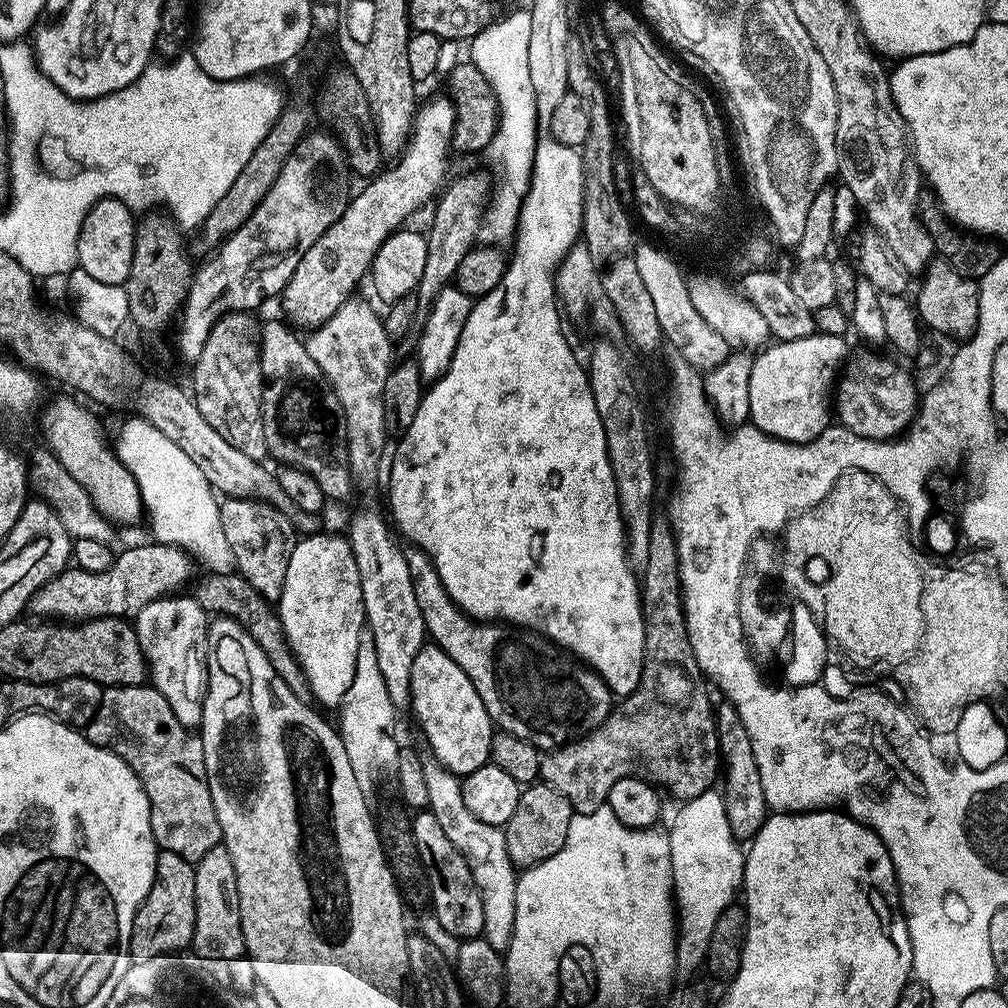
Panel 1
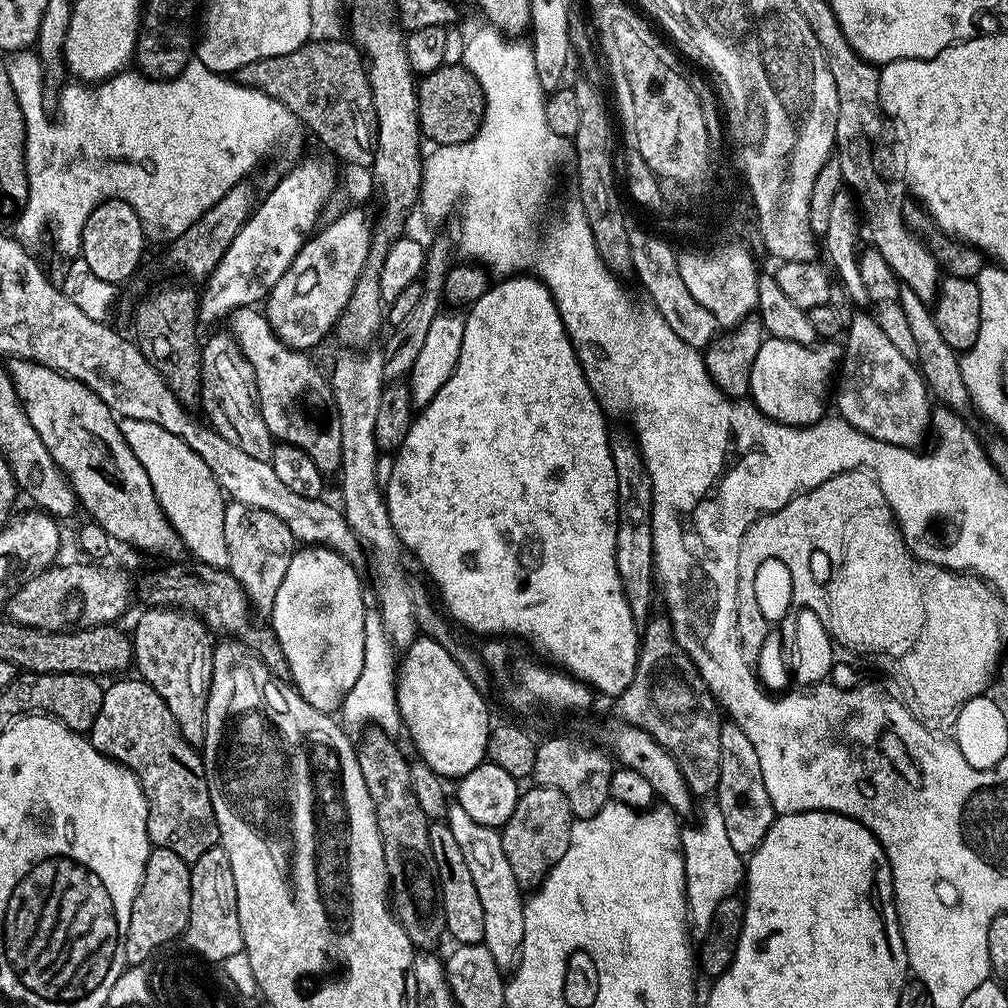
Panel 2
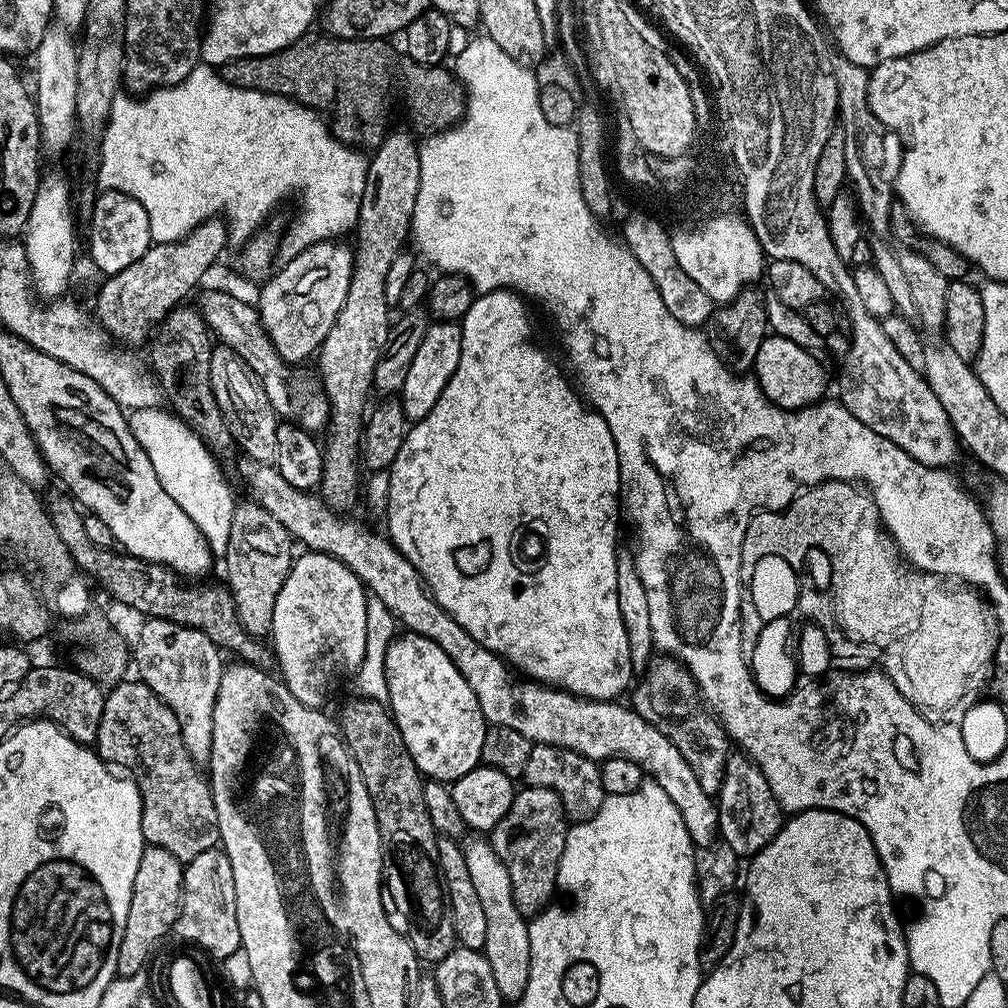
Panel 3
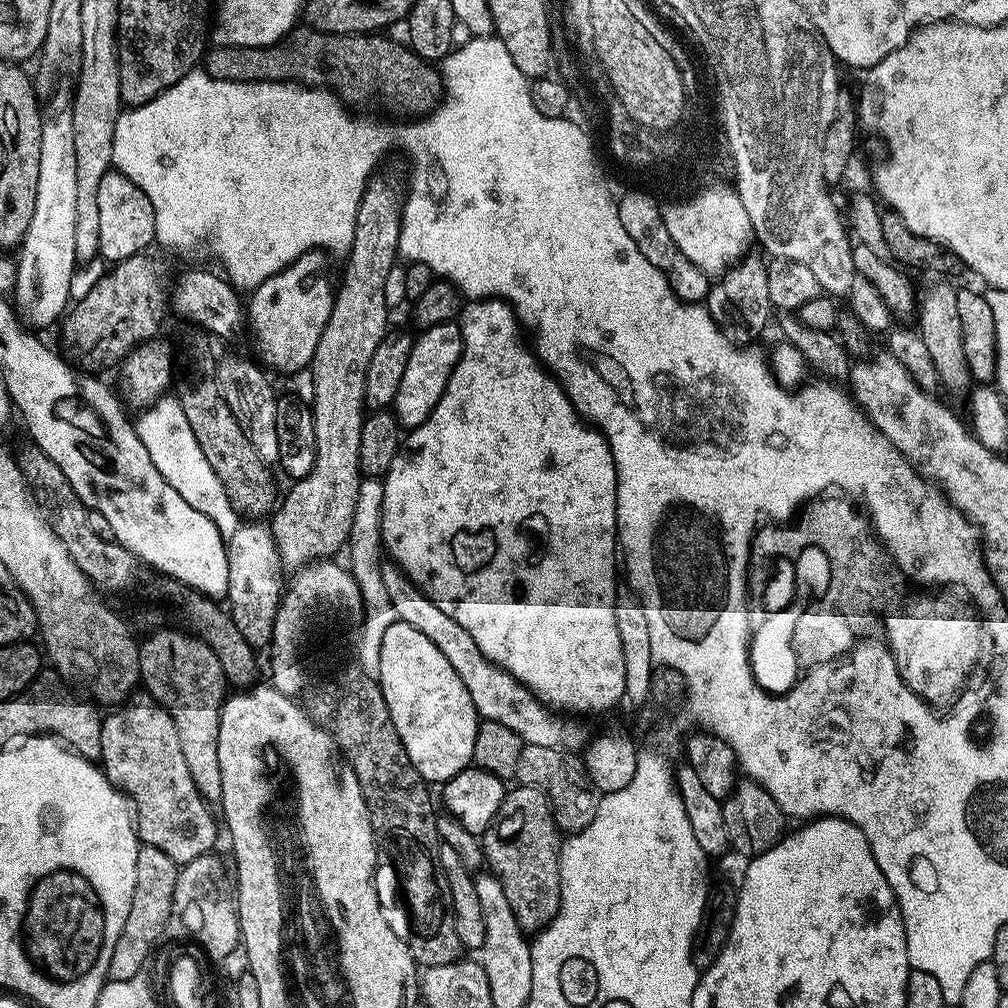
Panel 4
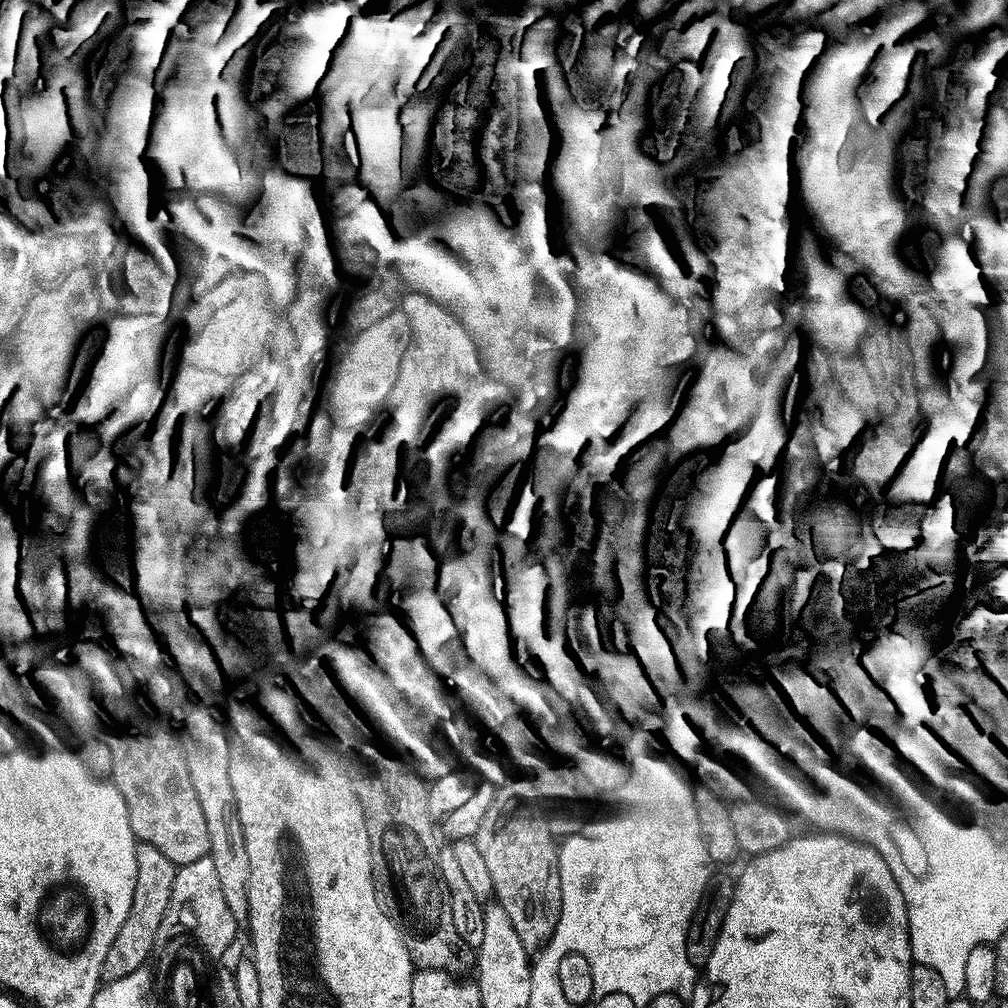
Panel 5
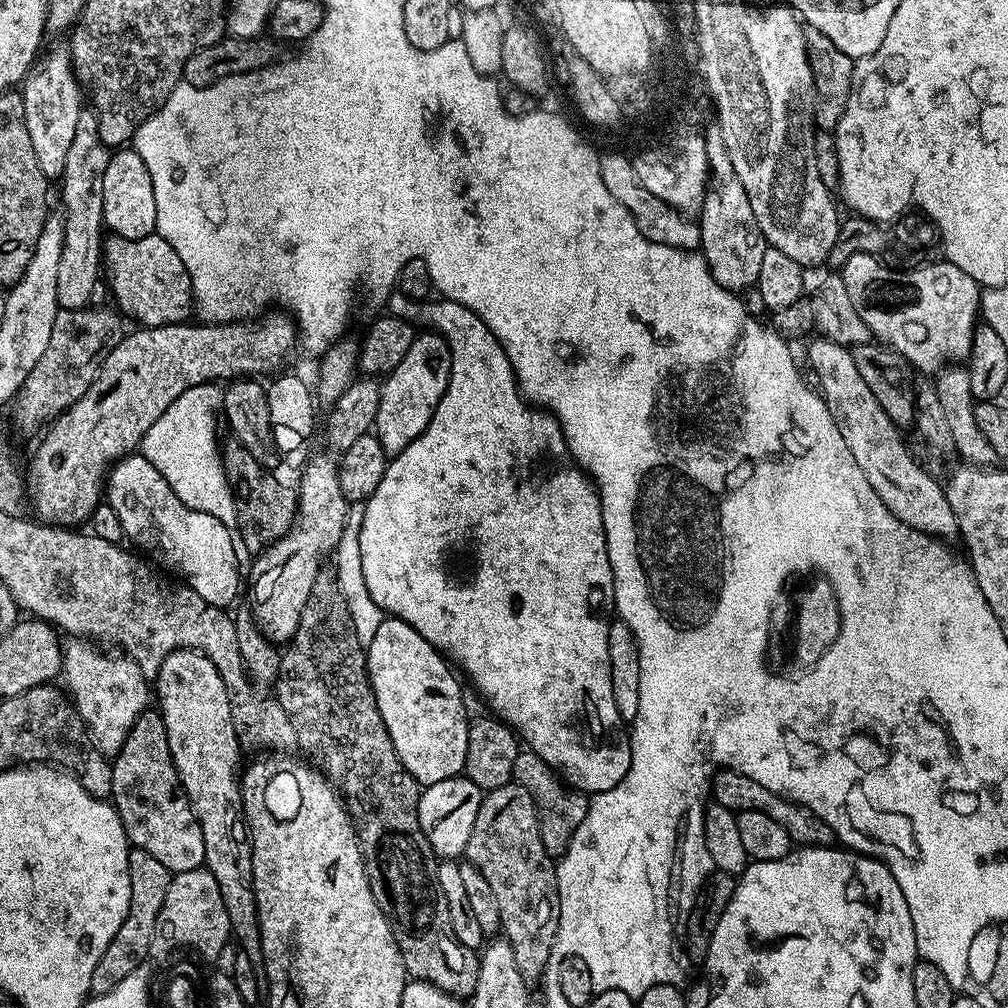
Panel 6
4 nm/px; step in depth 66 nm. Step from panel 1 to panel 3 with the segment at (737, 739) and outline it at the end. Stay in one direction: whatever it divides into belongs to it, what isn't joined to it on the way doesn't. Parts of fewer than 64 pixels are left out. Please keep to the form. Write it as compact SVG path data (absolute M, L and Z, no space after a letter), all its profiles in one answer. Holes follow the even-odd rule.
M736 750L729 755L720 794L715 797L715 802L720 823L719 839L737 858L755 857L780 833L780 803L774 798L774 790L770 790L770 782L766 782L760 767L743 751Z

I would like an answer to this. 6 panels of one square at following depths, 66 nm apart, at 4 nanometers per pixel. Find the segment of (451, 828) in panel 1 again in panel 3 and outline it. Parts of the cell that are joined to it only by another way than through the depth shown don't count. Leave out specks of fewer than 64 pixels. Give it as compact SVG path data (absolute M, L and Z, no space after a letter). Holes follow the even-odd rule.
M476 838L463 845L466 858L466 870L470 870L470 882L474 882L474 891L482 901L482 910L486 910L486 942L482 949L484 956L490 962L490 970L494 970L494 983L498 986L500 995L505 1001L515 1002L526 990L526 982L530 976L530 938L528 937L529 921L514 906L514 890L510 886L510 874L506 874L506 866L502 858L492 849L491 843L484 838Z

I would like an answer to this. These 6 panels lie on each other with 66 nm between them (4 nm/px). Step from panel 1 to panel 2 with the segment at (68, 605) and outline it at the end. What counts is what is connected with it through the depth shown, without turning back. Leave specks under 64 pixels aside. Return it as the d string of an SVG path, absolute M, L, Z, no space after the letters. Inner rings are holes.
M92 562L68 564L65 568L53 566L39 576L30 576L12 593L6 605L7 615L13 624L27 628L39 628L41 632L58 632L68 620L68 596L76 592L80 599L77 625L80 628L97 628L100 624L116 624L119 616L128 608L128 599L133 599L134 588L128 585L128 576L114 569L104 569Z

